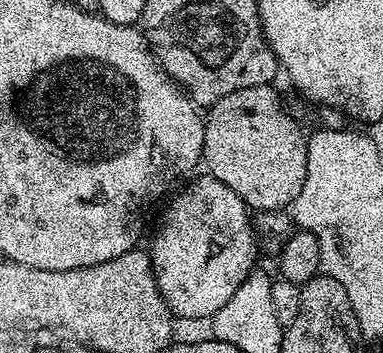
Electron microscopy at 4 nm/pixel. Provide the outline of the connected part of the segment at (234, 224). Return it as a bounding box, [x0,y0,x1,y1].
[149,176,259,319]

